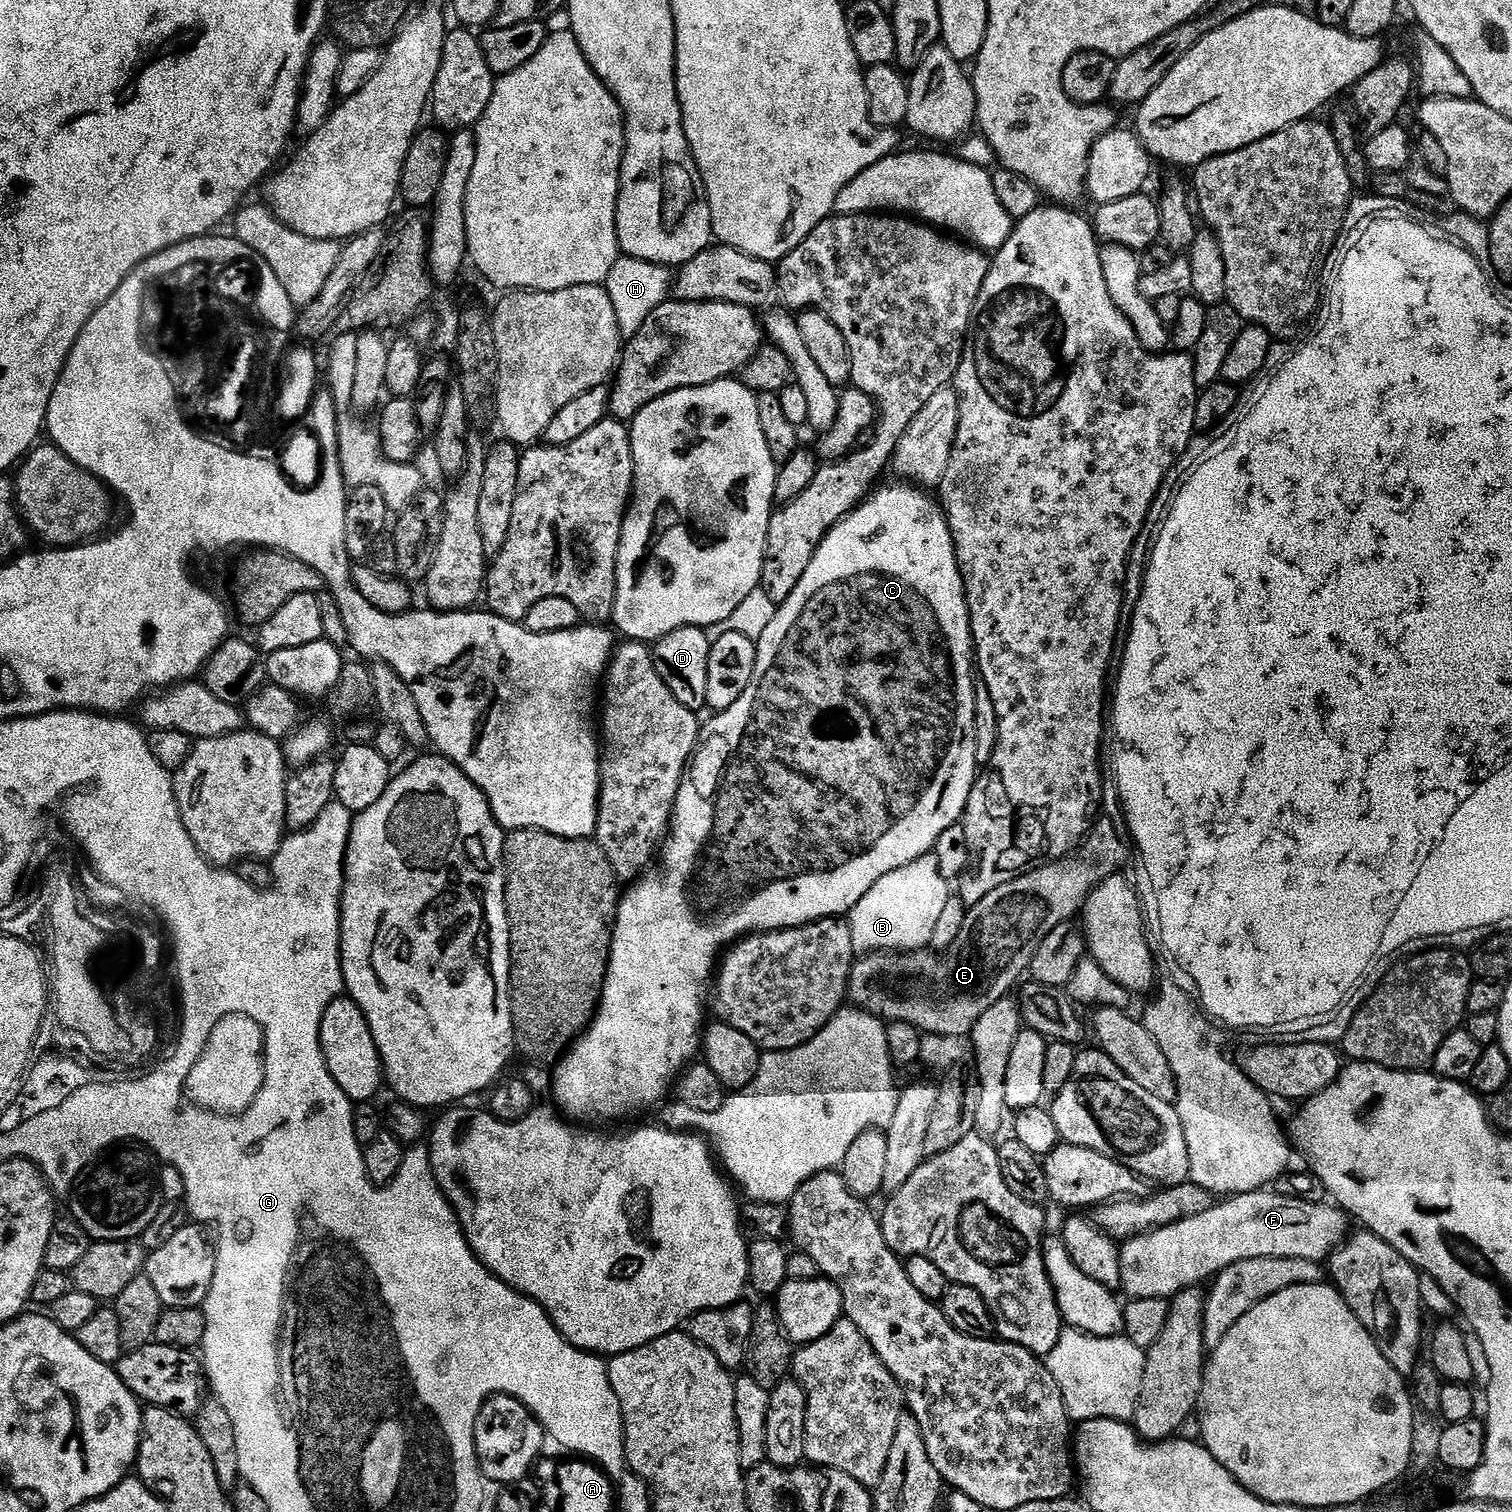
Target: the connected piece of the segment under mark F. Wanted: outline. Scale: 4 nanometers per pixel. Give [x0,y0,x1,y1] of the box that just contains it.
[1120,1190,1350,1300]

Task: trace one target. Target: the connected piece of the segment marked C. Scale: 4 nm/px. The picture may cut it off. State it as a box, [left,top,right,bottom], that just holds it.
[552,486,978,1126]

